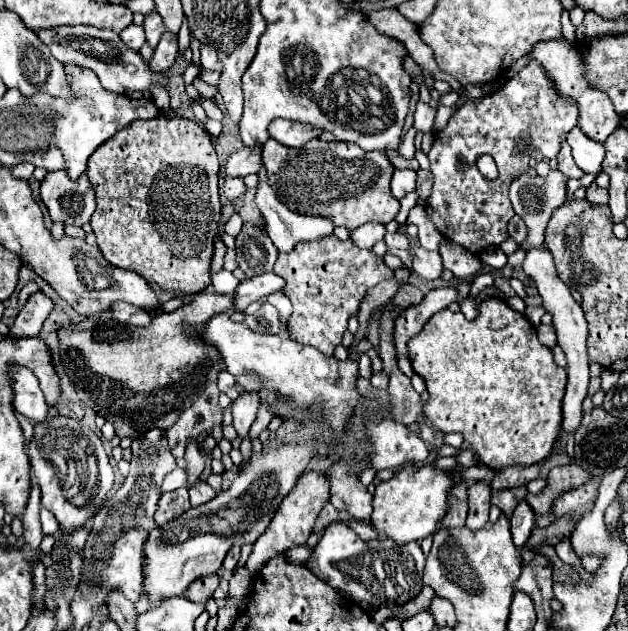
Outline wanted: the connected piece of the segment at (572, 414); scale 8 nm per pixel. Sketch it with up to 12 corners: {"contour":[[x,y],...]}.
{"contour":[[531,247],[523,271],[567,355],[561,433],[577,431],[589,385],[587,321],[553,257]]}

